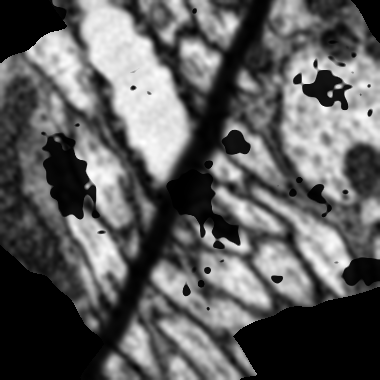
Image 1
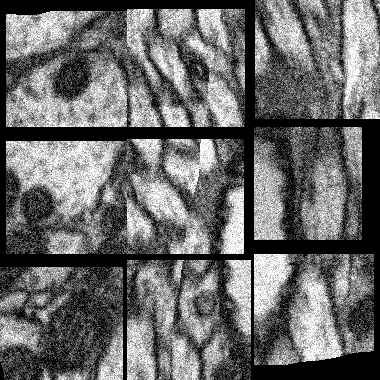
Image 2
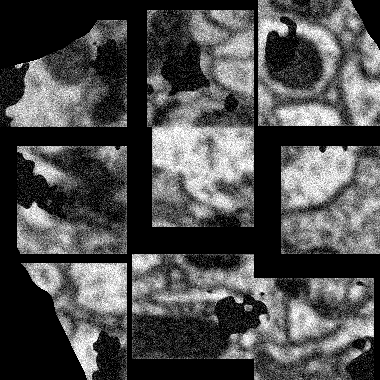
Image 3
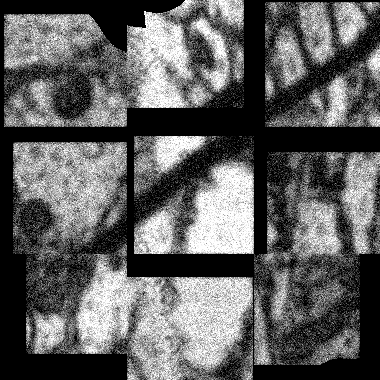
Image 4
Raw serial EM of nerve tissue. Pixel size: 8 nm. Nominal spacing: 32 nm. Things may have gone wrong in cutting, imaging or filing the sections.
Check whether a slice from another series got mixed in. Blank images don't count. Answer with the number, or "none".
3

